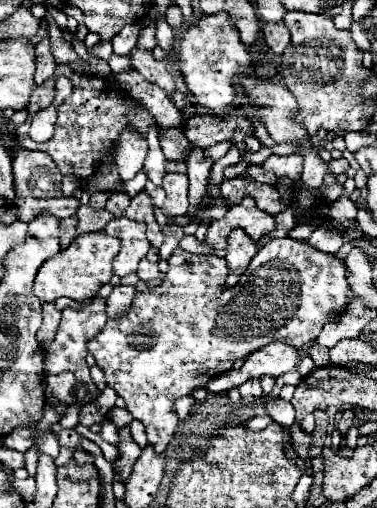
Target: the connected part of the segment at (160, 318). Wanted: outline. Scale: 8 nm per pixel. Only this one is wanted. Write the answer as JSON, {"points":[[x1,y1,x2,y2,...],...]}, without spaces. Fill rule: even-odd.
{"points":[[280,238,272,240,272,246,282,246,282,260,276,248,262,248,254,258,278,258,278,262,266,262,258,270,240,276,238,284,224,288,228,266,224,258,218,256,196,256,184,250,174,250,168,258,168,272,162,278,162,284,144,292,136,292,130,310,116,318,108,320,102,332,88,340,88,352,96,358,98,368,104,372,106,384,126,402,126,410,140,420,146,428,148,442,156,452,164,452,178,424,172,404,180,396,188,396,196,388,204,388,206,380,214,378,218,372,230,370,234,360,260,350,262,346,282,340,294,348,300,348,308,342,314,342,322,326,334,320,352,300,354,294,346,282,346,266,342,260,318,252,312,246]]}

